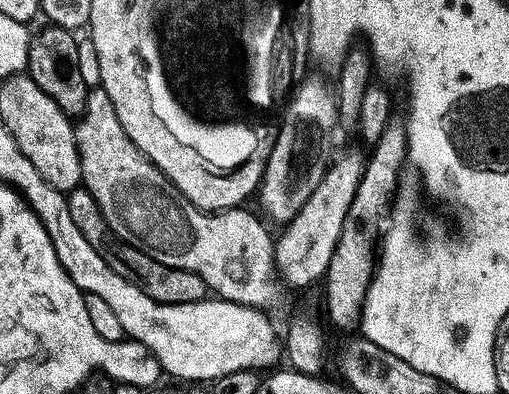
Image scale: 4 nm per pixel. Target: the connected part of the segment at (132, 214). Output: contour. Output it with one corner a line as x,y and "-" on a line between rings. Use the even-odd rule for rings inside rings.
96,87
88,94
88,102
86,103
86,111
83,117
79,118
78,124
75,126
76,142
78,143
78,155
82,159
82,179
84,180
83,188
90,191
90,195
94,195
94,199
98,203
98,207
102,211
105,223
112,228
114,235
119,237
121,241
126,242
130,247
134,247
138,251
142,251
146,255
150,255
150,259
154,259
158,263
162,263
166,267
174,267
178,271
190,271
194,275
198,275
207,283
209,290
217,298
225,301
233,301
235,305
249,305
251,309
261,311
273,311
284,301
284,293
286,294
286,286
283,281
278,279
276,272
276,252
274,250
274,237
268,234
267,229
260,223
259,219
252,213
247,213
247,208
227,209
224,213
203,213
198,207
194,207
190,202
184,200
175,189
172,188
167,177
161,173
160,168
148,158
142,151
138,151
138,147
130,139
130,135
126,135
126,129
122,127
122,119
118,119
118,111
114,111
114,103
110,103
110,95
106,95
106,91
102,87

